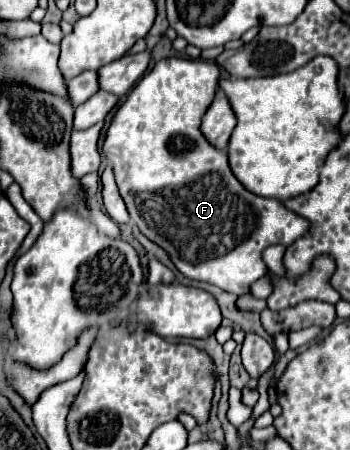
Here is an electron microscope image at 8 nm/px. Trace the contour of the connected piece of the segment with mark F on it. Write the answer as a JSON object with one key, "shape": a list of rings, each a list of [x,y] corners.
{"shape":[[[171,57],[155,63],[133,87],[109,123],[103,155],[113,163],[113,173],[133,223],[149,241],[167,251],[185,277],[217,285],[235,295],[245,295],[251,291],[253,281],[269,273],[263,251],[273,243],[293,243],[307,233],[307,221],[285,209],[283,203],[247,191],[231,173],[227,151],[215,149],[203,137],[201,119],[215,99],[217,87],[219,67],[213,61]]]}

